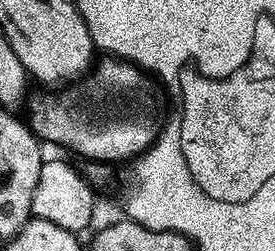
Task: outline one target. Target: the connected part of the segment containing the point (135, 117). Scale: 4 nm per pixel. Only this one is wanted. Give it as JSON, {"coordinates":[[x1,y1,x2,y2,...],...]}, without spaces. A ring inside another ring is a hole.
{"coordinates":[[120,58,101,59,96,61,91,75,84,81,84,83,86,82,85,92,89,95,85,104,79,105,78,108,72,108,67,97,48,96,45,93,48,91,41,90,37,97,34,95,28,101,27,108,30,108,30,112,27,123,33,129,33,134,38,140,46,145,62,144,63,147,70,148,71,151,78,152,81,156,86,156,84,158,86,161,114,162,113,160,126,160,129,162,148,150,153,141,157,139,159,131,157,92,153,89,154,81,152,79,149,81,145,77,148,75,138,65]]}

